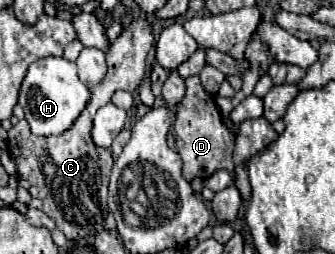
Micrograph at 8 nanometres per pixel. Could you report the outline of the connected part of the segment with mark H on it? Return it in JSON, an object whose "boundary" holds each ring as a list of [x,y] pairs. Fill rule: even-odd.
{"boundary":[[[45,57],[35,61],[21,85],[19,105],[25,111],[25,119],[31,125],[31,133],[35,135],[57,135],[67,131],[79,113],[85,109],[91,91],[79,81],[77,65],[63,57]],[[49,81],[49,85],[47,85]]]}

